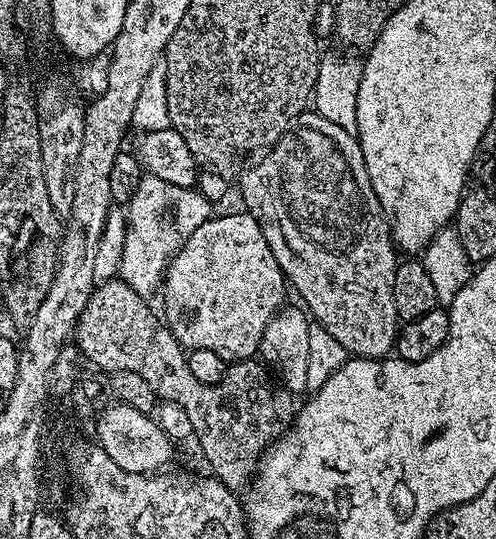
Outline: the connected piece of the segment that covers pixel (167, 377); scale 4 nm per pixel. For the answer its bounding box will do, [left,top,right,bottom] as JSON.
[73,278,280,493]

